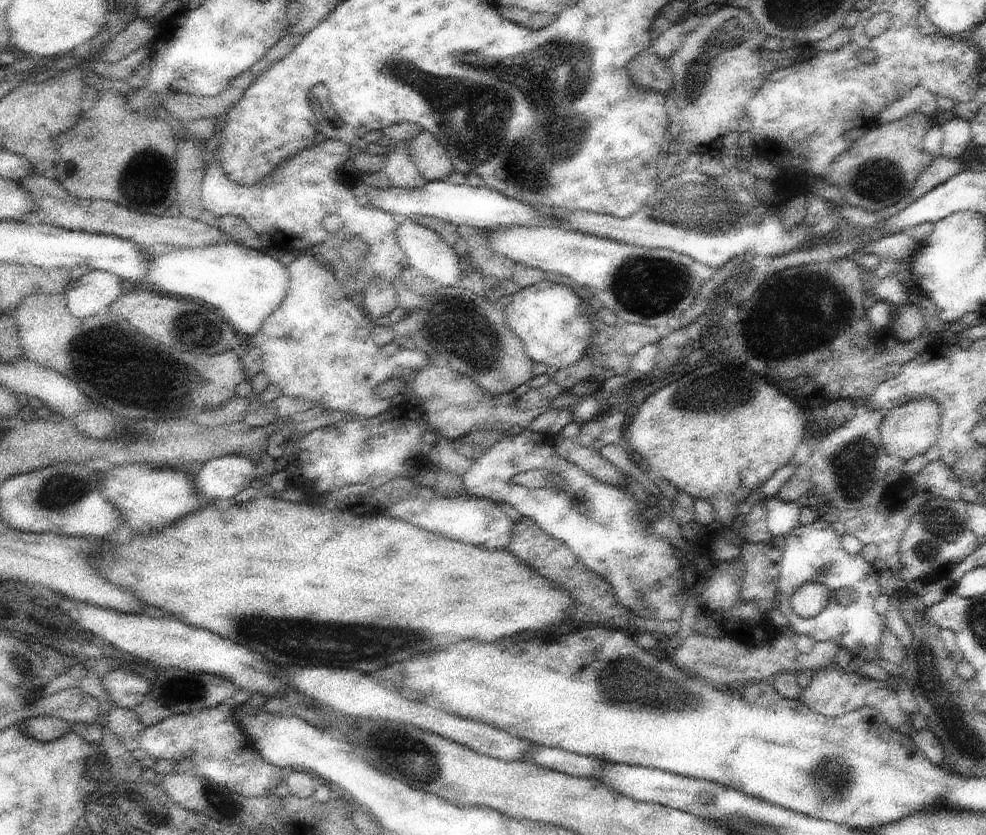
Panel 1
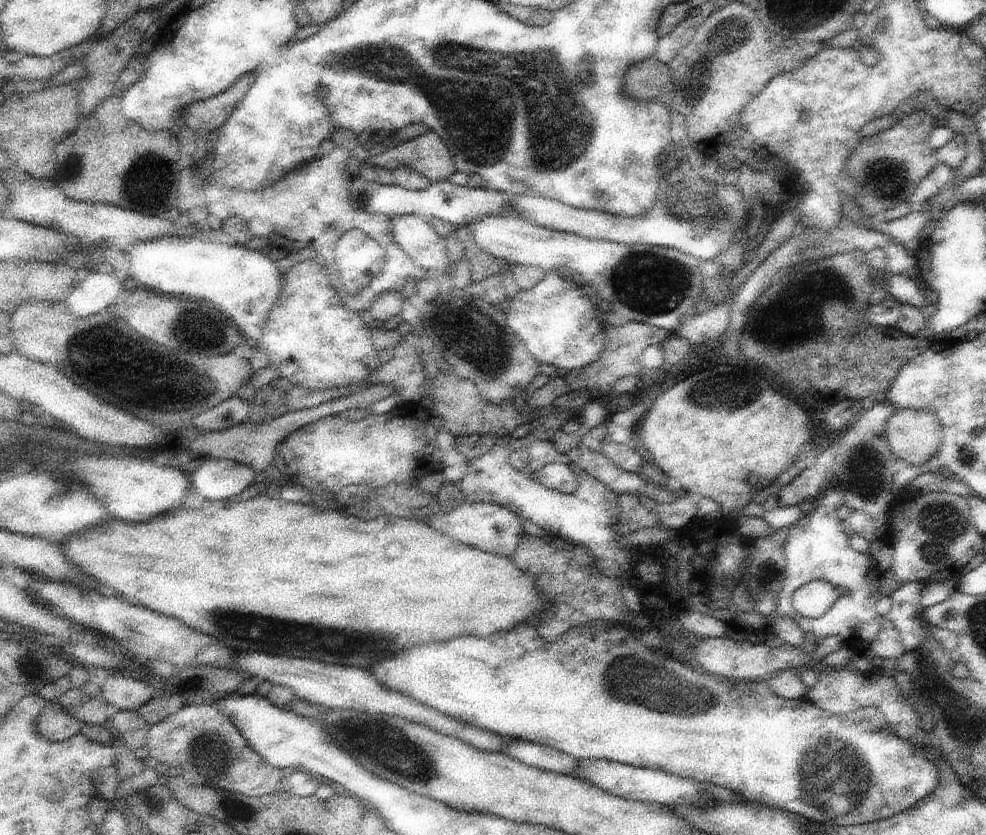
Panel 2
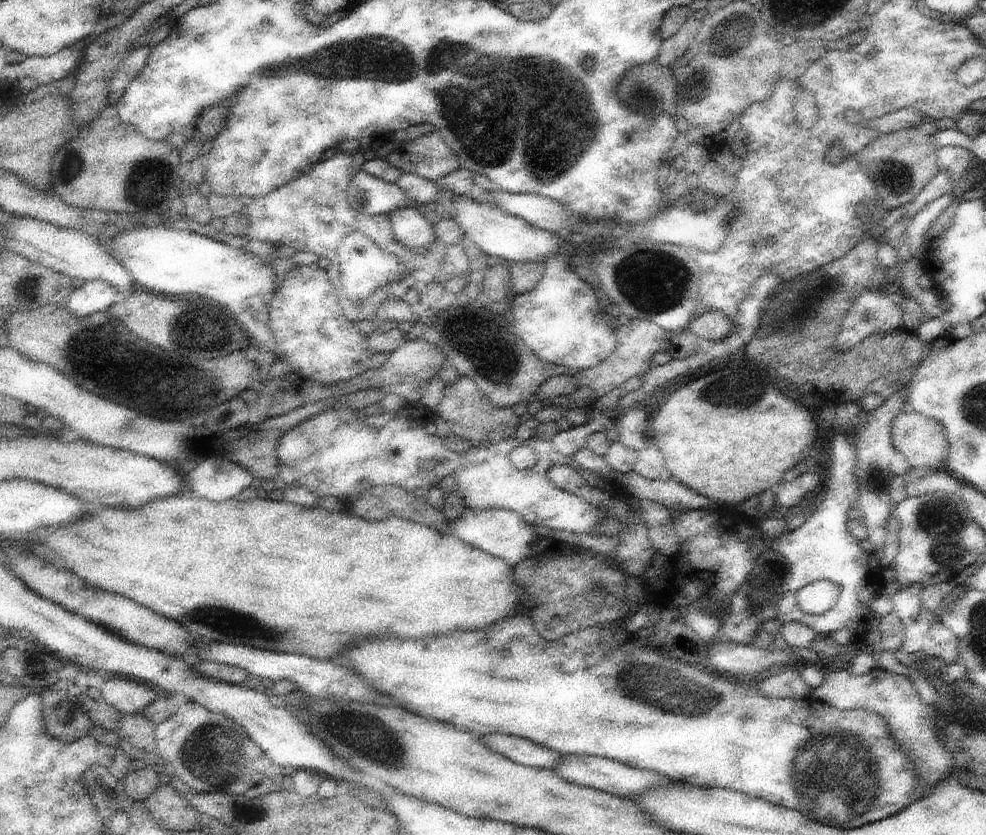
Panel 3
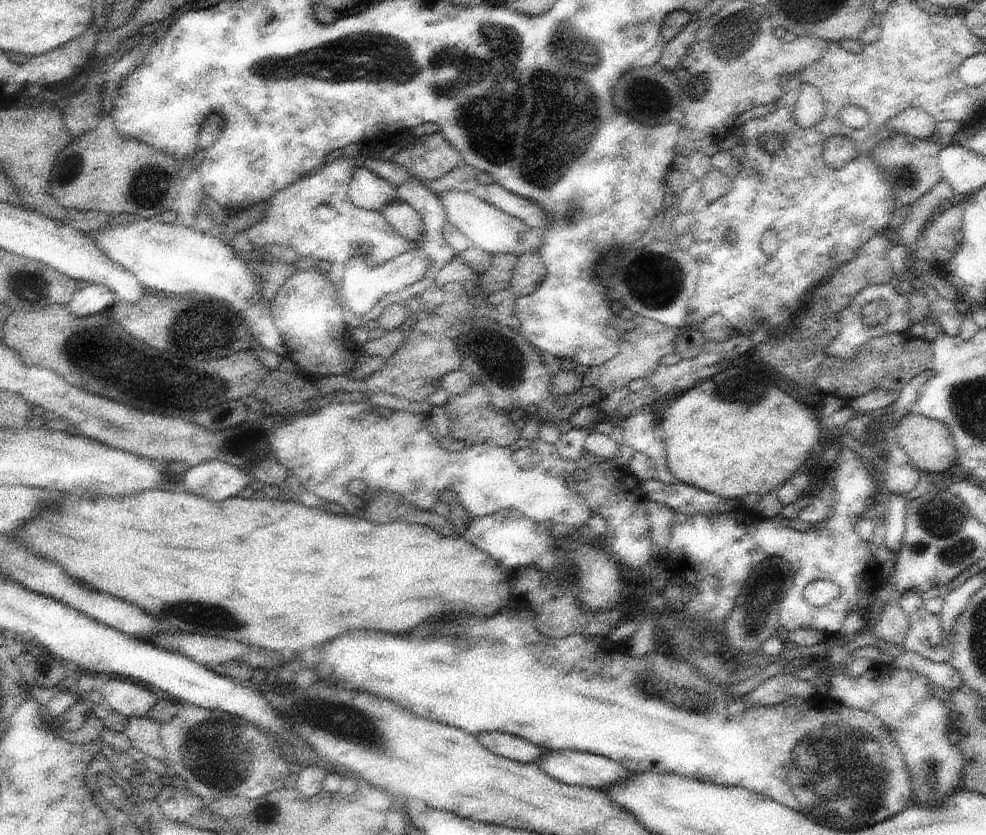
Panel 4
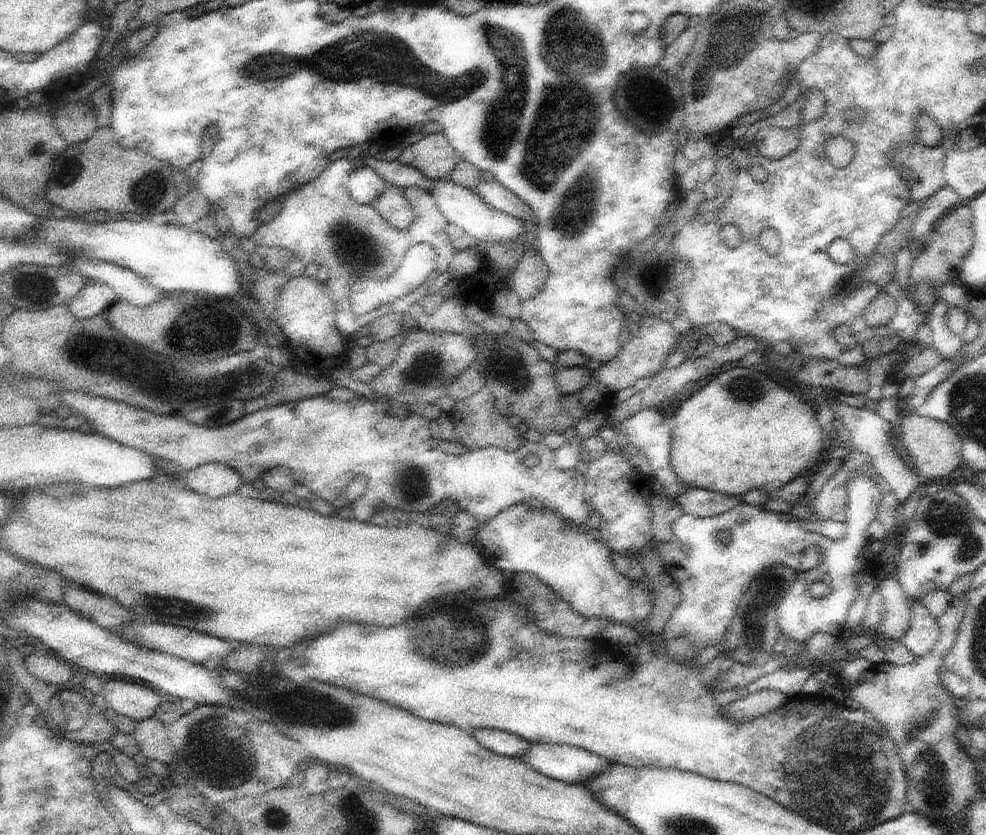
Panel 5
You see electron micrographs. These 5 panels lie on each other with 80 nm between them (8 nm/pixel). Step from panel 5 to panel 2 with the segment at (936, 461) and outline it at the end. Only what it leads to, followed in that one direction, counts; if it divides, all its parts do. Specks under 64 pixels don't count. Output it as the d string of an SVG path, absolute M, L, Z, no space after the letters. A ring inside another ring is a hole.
M898 409L888 420L886 440L896 460L920 467L939 455L943 433L935 413L925 409Z

